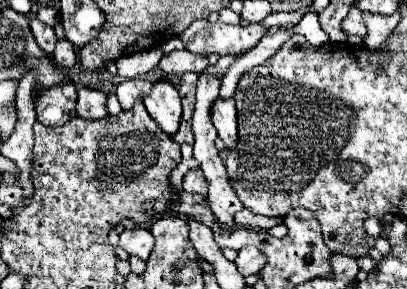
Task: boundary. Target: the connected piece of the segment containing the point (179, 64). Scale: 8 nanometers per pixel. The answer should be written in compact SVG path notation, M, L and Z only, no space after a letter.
M173 50L171 54L165 54L159 62L159 68L165 74L183 74L183 72L201 74L207 66L209 60L205 54L193 54L189 50Z

